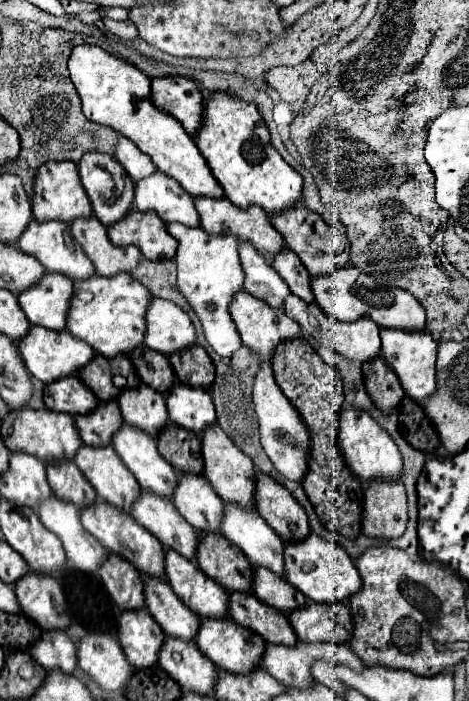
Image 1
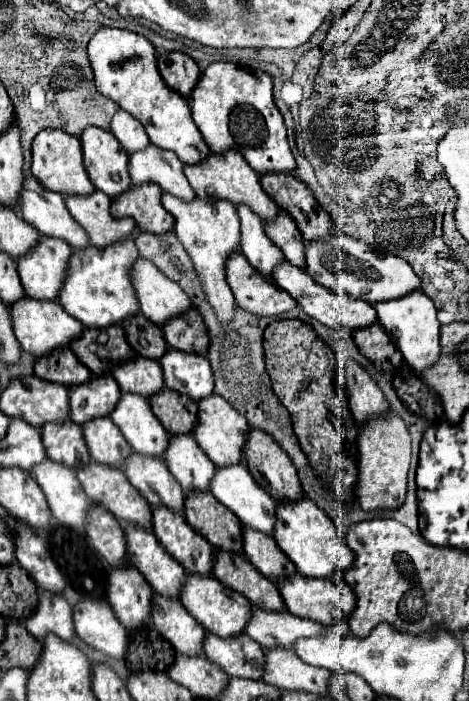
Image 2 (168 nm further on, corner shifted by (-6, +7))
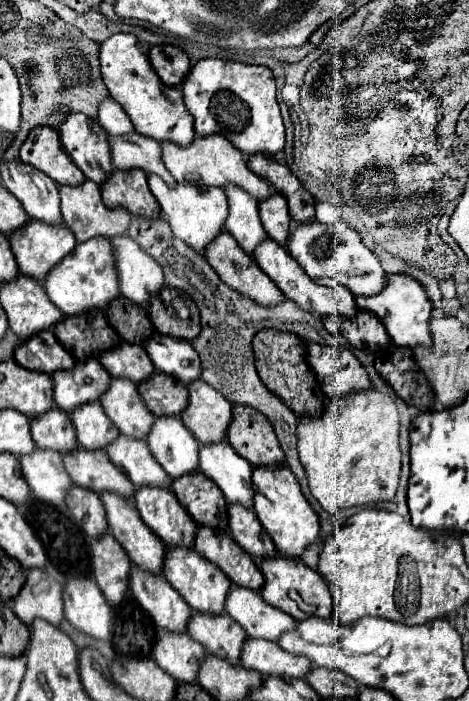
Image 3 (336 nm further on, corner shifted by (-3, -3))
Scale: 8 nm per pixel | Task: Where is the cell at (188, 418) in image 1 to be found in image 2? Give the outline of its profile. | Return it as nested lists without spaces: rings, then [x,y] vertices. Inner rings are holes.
[[[168,346],[166,354],[160,358],[160,364],[168,388],[186,394],[192,400],[206,398],[214,392],[214,378],[206,356],[174,350]]]

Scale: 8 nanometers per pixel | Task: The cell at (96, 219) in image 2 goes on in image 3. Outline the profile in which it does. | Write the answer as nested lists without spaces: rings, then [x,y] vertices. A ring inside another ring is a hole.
[[[85,180],[81,186],[59,186],[59,196],[61,196],[61,214],[67,224],[67,228],[75,234],[77,242],[87,242],[89,238],[103,236],[103,238],[113,238],[121,236],[129,230],[131,224],[131,214],[127,210],[109,210],[105,208],[101,200],[101,190],[97,184],[91,184],[91,180]]]

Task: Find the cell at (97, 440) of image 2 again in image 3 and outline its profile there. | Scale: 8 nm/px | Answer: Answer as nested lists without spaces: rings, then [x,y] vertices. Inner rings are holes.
[[[99,402],[83,404],[83,408],[71,414],[71,420],[77,430],[77,440],[85,450],[105,450],[119,436],[119,430],[107,418]]]

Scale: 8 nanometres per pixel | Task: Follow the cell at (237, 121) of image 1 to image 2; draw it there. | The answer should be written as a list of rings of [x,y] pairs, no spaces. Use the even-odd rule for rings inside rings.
[[[212,62],[202,72],[188,100],[194,122],[212,152],[234,148],[258,174],[292,172],[296,168],[286,138],[284,118],[272,98],[272,78],[266,72],[232,62]]]

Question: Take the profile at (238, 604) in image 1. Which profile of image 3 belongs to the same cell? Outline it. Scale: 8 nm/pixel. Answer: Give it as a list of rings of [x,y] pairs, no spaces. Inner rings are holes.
[[[199,528],[195,540],[195,552],[199,552],[205,560],[219,566],[221,572],[243,588],[259,592],[263,588],[263,574],[259,566],[245,556],[245,552],[229,538],[229,534],[211,528]]]

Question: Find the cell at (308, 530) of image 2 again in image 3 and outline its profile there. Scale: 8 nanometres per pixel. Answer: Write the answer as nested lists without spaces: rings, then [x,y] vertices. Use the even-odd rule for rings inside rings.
[[[287,466],[255,468],[253,470],[253,488],[255,488],[255,500],[253,500],[255,514],[257,514],[259,522],[263,524],[263,528],[267,530],[267,534],[271,536],[271,540],[275,542],[277,550],[287,558],[301,560],[303,552],[311,544],[319,542],[321,524],[319,524],[319,516],[313,512],[313,508],[301,494],[301,488],[299,488],[295,476],[291,474],[291,470]]]

